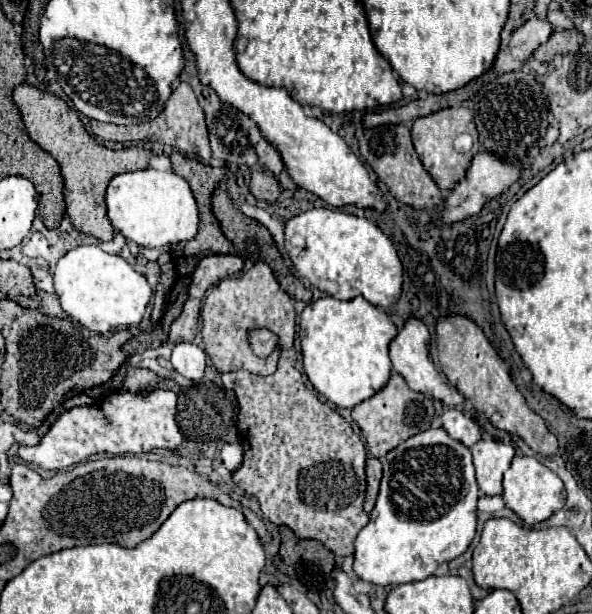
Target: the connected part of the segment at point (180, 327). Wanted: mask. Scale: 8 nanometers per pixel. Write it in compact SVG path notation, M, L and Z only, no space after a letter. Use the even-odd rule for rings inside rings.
M201 293L199 297L195 297L195 299L189 295L189 299L185 301L181 315L175 319L175 323L171 325L171 331L169 331L169 341L171 341L171 343L193 341L193 337L195 337L195 333L197 333L197 321L199 321L199 307L201 307L201 297L203 297L203 293Z

